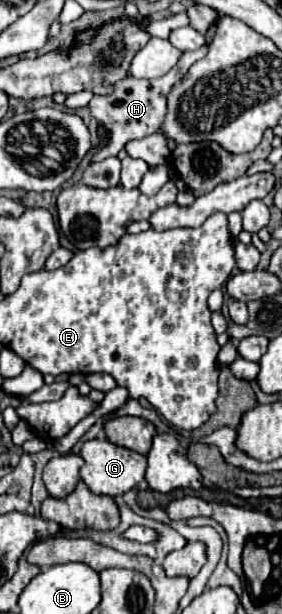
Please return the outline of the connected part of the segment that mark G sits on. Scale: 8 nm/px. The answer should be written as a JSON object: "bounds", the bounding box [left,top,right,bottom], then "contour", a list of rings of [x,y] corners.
{"bounds":[80,439,146,497],"contour":[[[90,439],[90,441],[86,441],[82,445],[80,455],[84,459],[84,467],[80,469],[80,477],[92,493],[116,497],[116,495],[122,495],[122,493],[130,491],[132,487],[136,487],[144,479],[146,457],[132,451],[132,449],[118,447],[118,445],[110,443],[108,439]]]}

